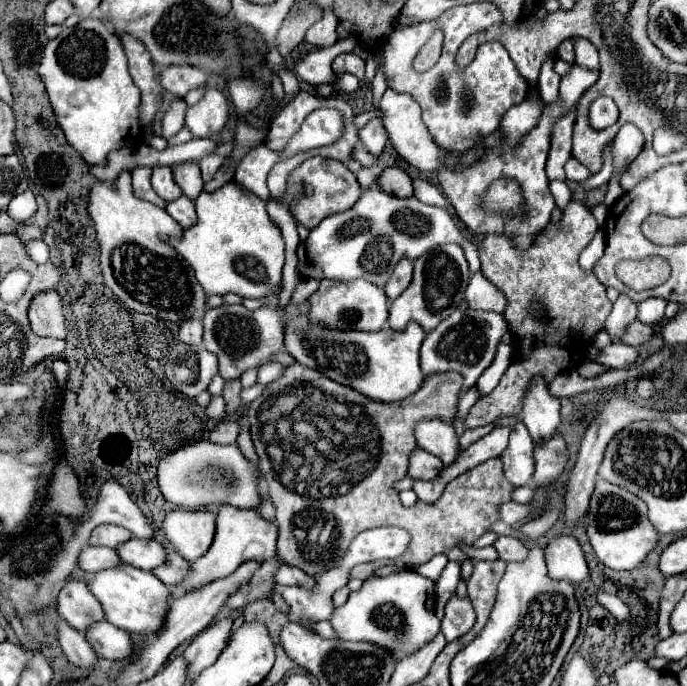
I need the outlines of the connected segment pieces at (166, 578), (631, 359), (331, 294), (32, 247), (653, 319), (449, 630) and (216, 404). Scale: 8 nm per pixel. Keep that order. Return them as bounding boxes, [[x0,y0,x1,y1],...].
[[153,543,191,587],[597,343,639,369],[307,279,389,331],[25,241,49,263],[637,297,667,325],[441,595,475,643],[207,397,227,421]]

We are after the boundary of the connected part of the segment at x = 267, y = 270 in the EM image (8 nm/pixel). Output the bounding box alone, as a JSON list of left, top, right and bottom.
[171,183,285,307]

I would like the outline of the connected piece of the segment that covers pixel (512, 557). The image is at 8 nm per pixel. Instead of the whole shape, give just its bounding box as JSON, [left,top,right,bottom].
[495,537,527,561]

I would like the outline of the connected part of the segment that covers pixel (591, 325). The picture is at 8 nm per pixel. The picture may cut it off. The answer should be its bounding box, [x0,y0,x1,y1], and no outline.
[463,199,611,429]

